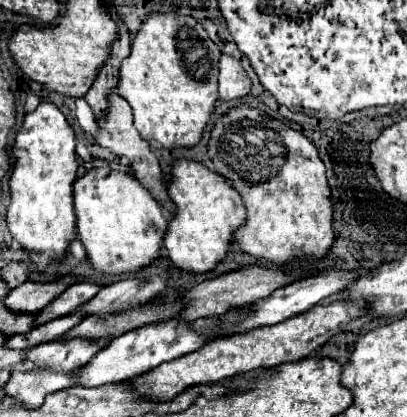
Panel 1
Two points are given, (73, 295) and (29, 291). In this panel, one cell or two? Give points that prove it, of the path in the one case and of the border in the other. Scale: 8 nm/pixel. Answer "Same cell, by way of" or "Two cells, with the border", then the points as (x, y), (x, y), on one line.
Two cells, with the border (37, 315), (40, 310), (46, 308), (68, 286), (77, 282)

